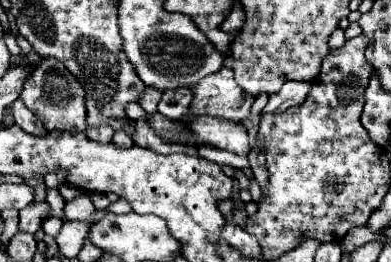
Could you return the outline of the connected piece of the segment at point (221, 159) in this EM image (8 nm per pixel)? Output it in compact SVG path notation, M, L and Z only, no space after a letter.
M199 146L199 157L214 161L218 165L231 165L238 169L244 169L249 167L249 161L247 156L239 156L234 153L219 149L211 146Z

